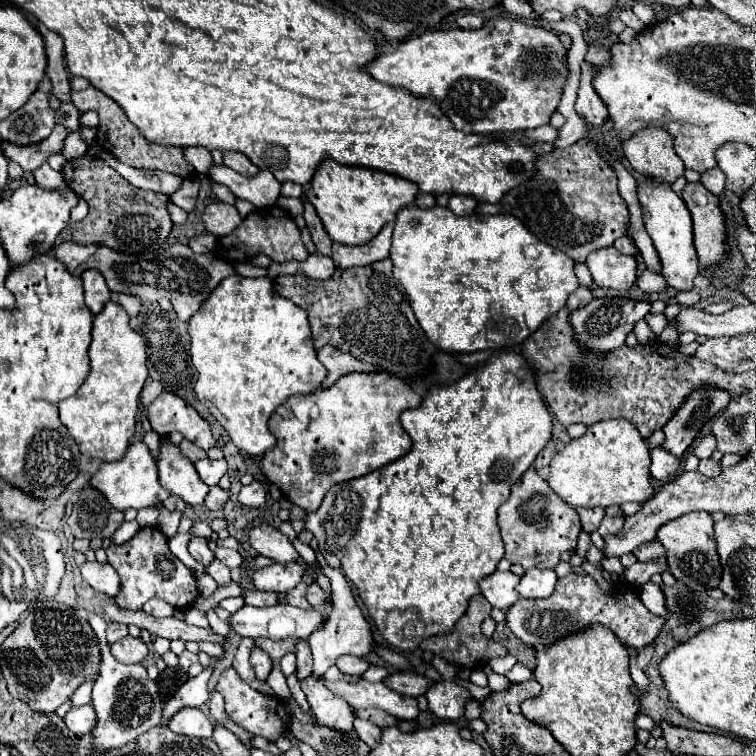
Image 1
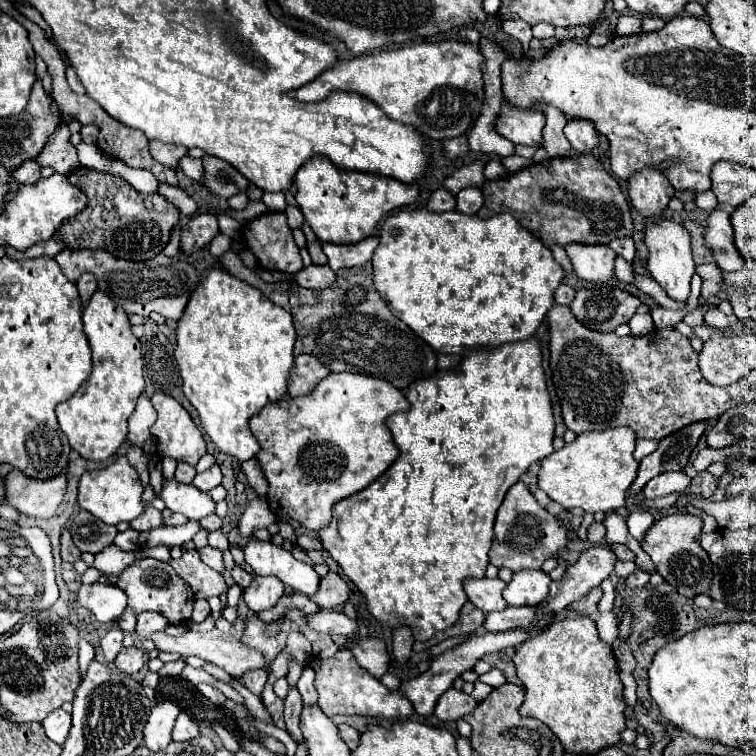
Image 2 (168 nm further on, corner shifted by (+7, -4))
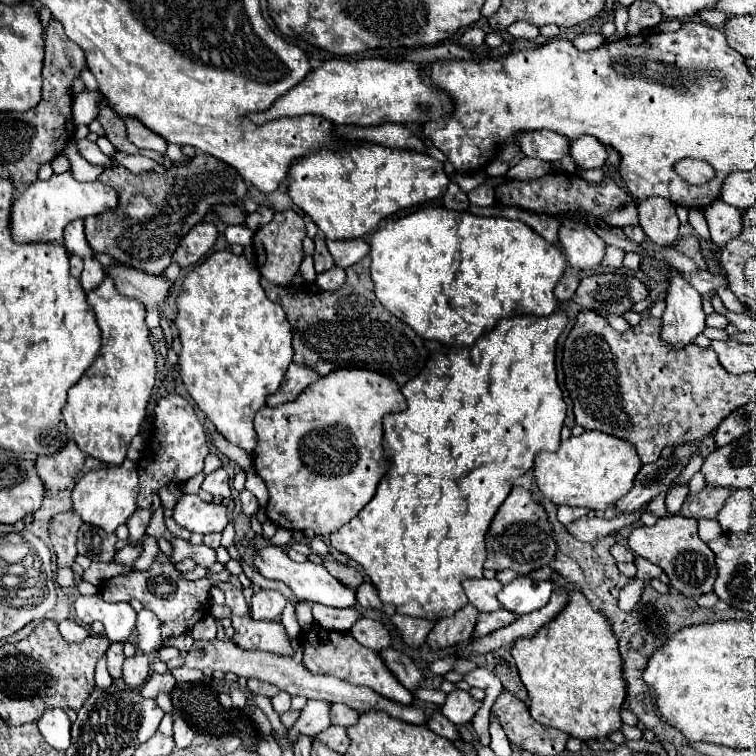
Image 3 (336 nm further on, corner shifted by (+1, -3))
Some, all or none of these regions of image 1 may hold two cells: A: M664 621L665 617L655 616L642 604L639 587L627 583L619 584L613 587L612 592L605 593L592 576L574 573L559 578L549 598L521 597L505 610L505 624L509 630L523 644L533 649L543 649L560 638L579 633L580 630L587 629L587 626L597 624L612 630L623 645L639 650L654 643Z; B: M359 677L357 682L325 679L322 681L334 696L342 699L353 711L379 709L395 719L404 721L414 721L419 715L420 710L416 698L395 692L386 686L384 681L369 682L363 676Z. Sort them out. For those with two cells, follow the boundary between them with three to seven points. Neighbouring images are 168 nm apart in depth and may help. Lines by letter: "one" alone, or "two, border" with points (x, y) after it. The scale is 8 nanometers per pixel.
A: one
B: one

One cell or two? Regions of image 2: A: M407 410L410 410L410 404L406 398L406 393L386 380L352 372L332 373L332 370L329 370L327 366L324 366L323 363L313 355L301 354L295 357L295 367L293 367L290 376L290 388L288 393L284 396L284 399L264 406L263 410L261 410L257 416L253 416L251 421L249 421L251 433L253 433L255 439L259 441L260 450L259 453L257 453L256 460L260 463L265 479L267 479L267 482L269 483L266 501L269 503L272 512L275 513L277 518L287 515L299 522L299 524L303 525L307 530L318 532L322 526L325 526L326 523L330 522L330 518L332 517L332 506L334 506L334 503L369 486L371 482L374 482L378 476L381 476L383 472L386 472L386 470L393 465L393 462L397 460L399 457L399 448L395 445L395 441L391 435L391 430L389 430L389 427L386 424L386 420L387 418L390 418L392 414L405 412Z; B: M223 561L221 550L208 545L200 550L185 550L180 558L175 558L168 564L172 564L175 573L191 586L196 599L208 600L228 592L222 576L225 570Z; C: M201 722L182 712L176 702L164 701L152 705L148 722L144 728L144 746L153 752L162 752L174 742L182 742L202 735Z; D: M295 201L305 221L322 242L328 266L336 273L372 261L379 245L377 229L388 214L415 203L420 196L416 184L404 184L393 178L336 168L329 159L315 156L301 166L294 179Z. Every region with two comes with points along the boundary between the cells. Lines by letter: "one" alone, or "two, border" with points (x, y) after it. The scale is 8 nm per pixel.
A: two, border (332, 373), (329, 373), (309, 393), (289, 396), (284, 399)
B: two, border (198, 550), (200, 558), (207, 565), (221, 573)
C: two, border (182, 712), (174, 719), (171, 729), (172, 740)
D: two, border (376, 234), (374, 233), (355, 243), (322, 243)

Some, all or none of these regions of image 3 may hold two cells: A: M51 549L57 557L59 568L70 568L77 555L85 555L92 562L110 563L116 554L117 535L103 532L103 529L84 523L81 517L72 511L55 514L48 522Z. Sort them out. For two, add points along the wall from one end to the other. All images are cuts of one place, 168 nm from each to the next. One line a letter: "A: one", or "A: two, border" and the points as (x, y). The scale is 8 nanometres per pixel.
A: two, border (83, 522), (78, 528), (75, 545), (78, 554)

